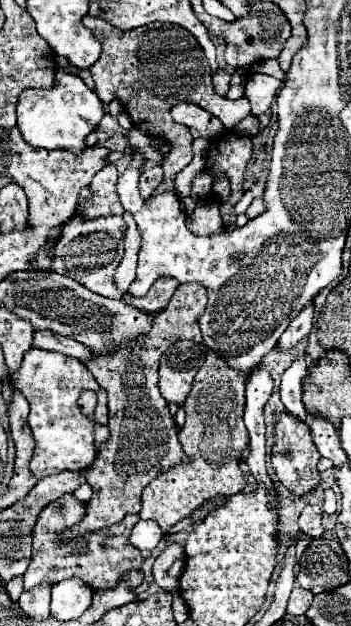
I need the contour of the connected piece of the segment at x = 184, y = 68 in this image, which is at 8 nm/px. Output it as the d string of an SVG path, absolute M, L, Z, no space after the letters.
M84 16L82 22L86 24L86 28L94 32L94 36L102 44L102 56L90 68L92 78L96 82L98 98L104 104L110 104L112 98L120 98L126 114L130 114L134 122L134 128L140 128L142 132L154 138L158 136L166 138L172 144L170 154L162 162L166 180L156 192L174 190L176 174L192 162L192 156L194 156L192 140L194 138L190 134L190 128L172 122L170 108L178 102L198 104L204 110L212 112L224 124L224 128L232 130L234 128L234 104L248 104L248 100L246 98L226 100L214 92L208 60L198 40L182 26L148 24L136 30L122 32L120 28L114 28L110 22L96 18L96 16Z

